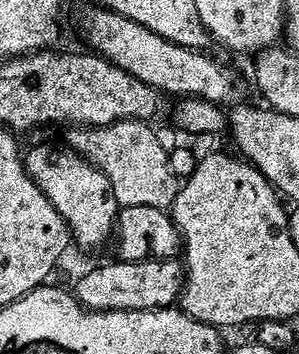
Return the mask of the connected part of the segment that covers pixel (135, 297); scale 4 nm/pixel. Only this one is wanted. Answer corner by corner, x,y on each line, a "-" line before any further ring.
113,260
109,266
92,270
74,289
74,297
85,310
97,314
109,314
119,310
158,310
172,308
181,301
186,281
186,266
180,260
149,260
147,262
121,262

